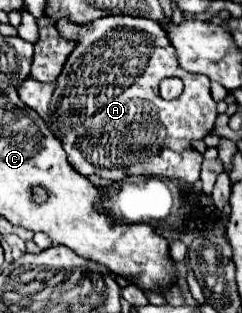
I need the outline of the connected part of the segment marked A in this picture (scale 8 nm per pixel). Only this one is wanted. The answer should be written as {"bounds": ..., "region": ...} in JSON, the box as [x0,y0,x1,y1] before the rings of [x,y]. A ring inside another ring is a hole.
{"bounds":[18,16,218,186],"region":[[[104,16],[84,26],[60,20],[56,28],[62,36],[78,40],[62,74],[50,84],[28,78],[18,88],[18,94],[24,104],[34,108],[44,118],[44,122],[54,130],[56,138],[62,140],[70,166],[82,176],[96,174],[112,182],[124,180],[126,176],[156,176],[184,180],[190,186],[196,184],[204,158],[192,148],[192,142],[202,140],[212,132],[218,114],[216,102],[210,96],[210,80],[206,76],[188,74],[184,68],[180,68],[176,50],[166,38],[162,26],[140,16]],[[168,76],[176,76],[184,82],[184,94],[172,102],[162,100],[158,94],[160,80]]]}

